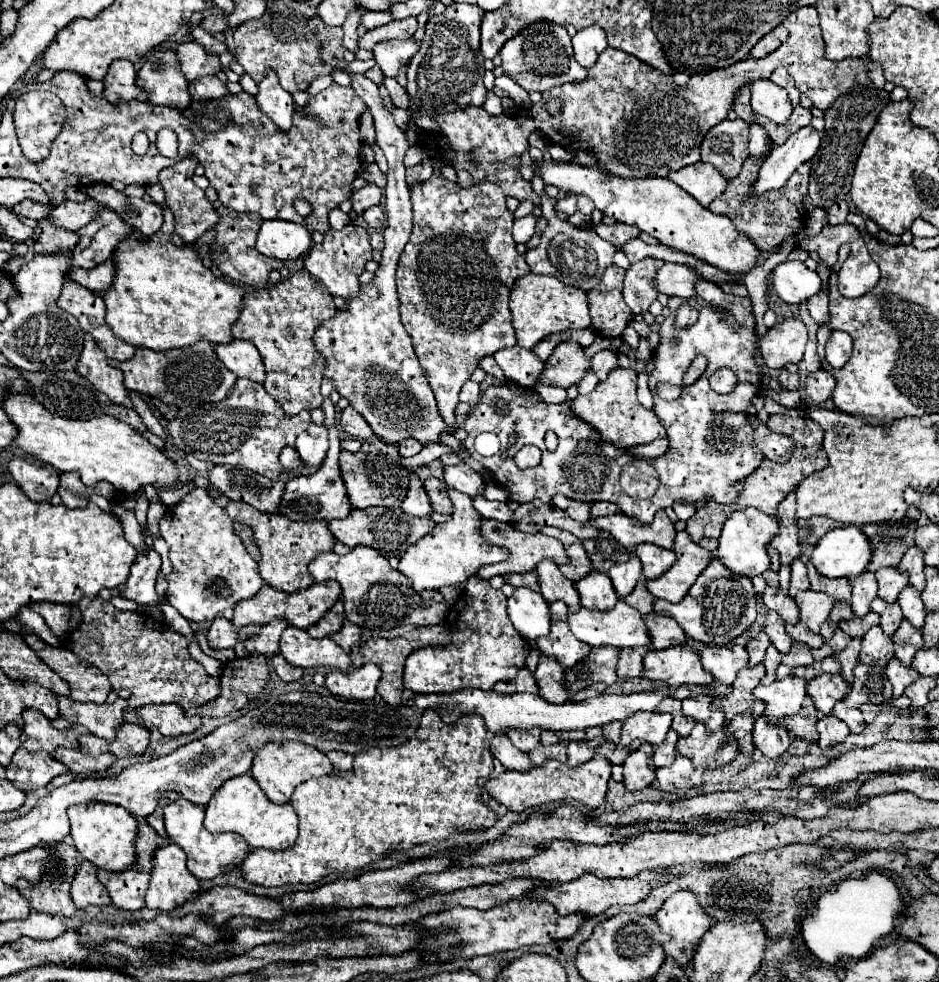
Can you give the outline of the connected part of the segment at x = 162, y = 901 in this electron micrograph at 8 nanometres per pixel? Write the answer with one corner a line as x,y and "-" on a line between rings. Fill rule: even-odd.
175,843
155,849
151,883
145,895
149,909
171,911
199,891
199,881
185,867
185,859
185,851

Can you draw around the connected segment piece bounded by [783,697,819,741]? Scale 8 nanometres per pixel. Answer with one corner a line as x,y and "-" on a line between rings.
805,699
803,707
799,713
789,715
783,719
783,725
789,729
789,733
793,733
799,739
807,739
807,741
817,741
817,729
815,729
815,721
817,721
817,709
813,705
813,699

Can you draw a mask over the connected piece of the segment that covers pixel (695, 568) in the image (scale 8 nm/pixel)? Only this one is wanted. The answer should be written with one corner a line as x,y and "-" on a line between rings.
685,531
677,533
673,549
677,555
675,565
659,579
647,579
645,585
649,587
653,597
665,599
669,603
679,603
687,595
695,579
701,575
701,571
709,565
713,553
693,543

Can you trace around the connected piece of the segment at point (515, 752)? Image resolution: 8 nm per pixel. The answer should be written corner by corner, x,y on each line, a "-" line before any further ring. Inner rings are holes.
497,735
491,739
491,753
503,763
505,769
517,771
517,769
531,769
533,763
529,759
529,753
519,751
507,735

